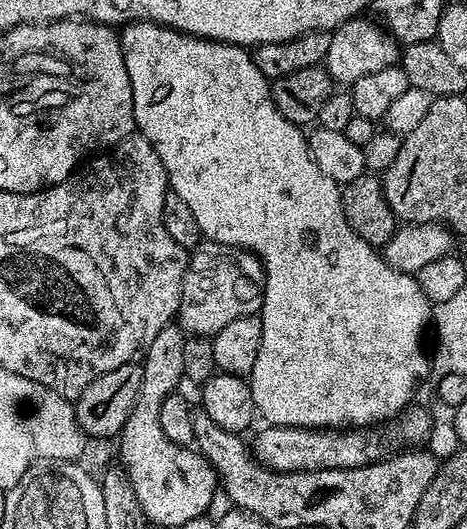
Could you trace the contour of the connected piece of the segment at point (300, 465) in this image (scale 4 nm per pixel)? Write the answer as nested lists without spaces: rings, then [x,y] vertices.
[[[409,407],[391,422],[388,437],[383,437],[376,427],[348,427],[345,429],[303,429],[289,425],[268,425],[256,437],[256,442],[251,442],[250,448],[256,454],[257,461],[268,469],[279,473],[297,473],[298,471],[322,471],[323,469],[353,469],[363,465],[374,465],[385,456],[391,445],[396,447],[420,447],[424,440],[432,433],[432,417],[424,409]]]

